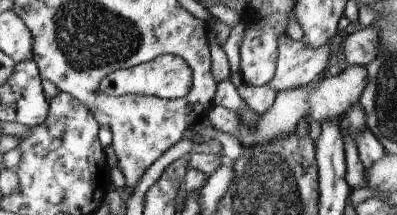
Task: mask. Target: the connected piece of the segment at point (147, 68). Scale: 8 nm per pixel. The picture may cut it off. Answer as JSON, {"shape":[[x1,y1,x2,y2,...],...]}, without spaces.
{"shape":[[166,54,125,70,116,70,98,84,96,91,105,96,140,94,164,99,176,99,187,96,191,85,192,72,185,61,181,57]]}

